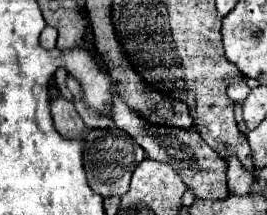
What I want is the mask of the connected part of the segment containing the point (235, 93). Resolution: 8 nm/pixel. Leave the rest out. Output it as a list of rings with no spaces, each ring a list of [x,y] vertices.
[[[243,79],[243,81],[239,81],[239,83],[229,85],[227,95],[229,95],[229,99],[231,99],[231,101],[235,101],[235,103],[243,103],[243,99],[247,99],[249,91],[251,91],[251,89],[247,87],[247,83],[245,83],[245,79]]]

